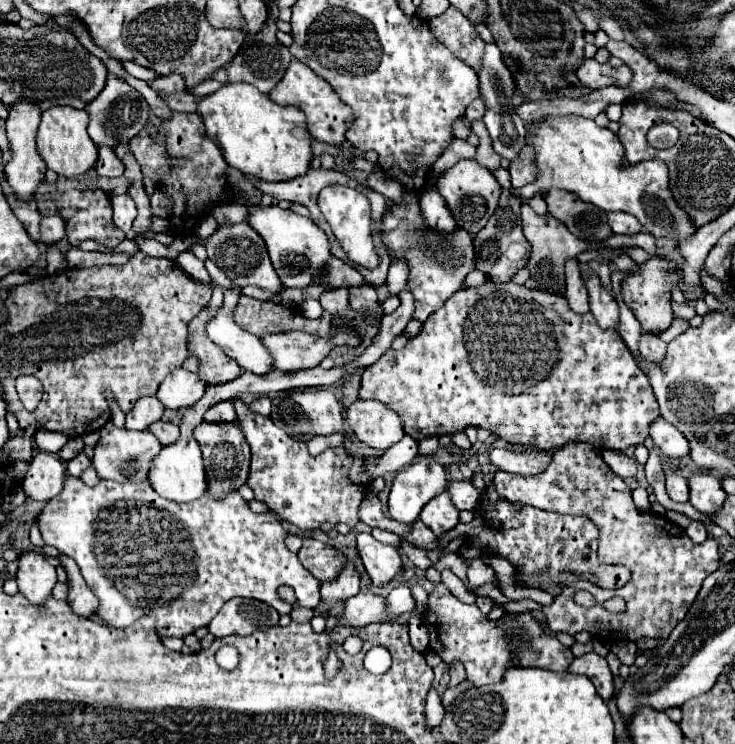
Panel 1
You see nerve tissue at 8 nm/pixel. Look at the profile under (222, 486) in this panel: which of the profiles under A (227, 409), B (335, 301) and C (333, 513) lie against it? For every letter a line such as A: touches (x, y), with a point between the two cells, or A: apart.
A: touches (218, 422)
B: apart
C: touches (249, 449)

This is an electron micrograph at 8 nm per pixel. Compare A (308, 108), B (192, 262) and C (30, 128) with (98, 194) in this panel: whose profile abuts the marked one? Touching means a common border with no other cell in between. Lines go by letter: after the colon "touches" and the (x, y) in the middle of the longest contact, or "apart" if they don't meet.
A: apart
B: apart
C: touches (37, 186)

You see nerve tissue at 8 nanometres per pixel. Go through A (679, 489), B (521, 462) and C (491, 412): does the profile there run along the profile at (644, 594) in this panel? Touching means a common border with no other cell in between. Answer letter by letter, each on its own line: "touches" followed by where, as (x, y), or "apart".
A: apart
B: touches (525, 475)
C: touches (579, 441)

